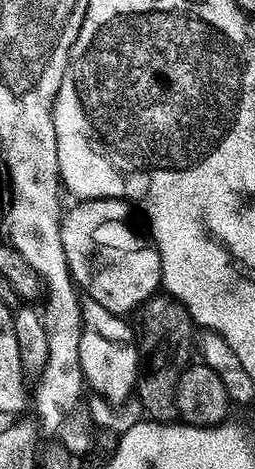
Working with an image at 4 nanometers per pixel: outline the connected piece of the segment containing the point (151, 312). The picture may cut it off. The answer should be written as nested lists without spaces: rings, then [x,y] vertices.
[[[156,294],[139,305],[133,316],[133,327],[136,346],[139,349],[141,373],[137,383],[137,403],[150,419],[158,420],[160,424],[172,423],[177,416],[175,411],[177,382],[193,360],[196,325],[191,315],[187,313],[187,307],[180,304],[174,295]]]

